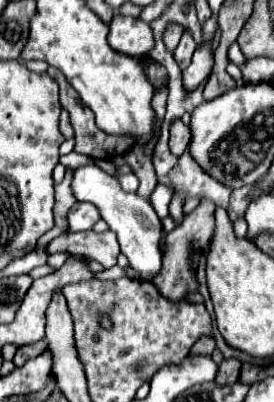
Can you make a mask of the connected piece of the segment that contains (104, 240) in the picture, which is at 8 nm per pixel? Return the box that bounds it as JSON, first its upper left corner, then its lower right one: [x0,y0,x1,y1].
[47,229,119,269]

